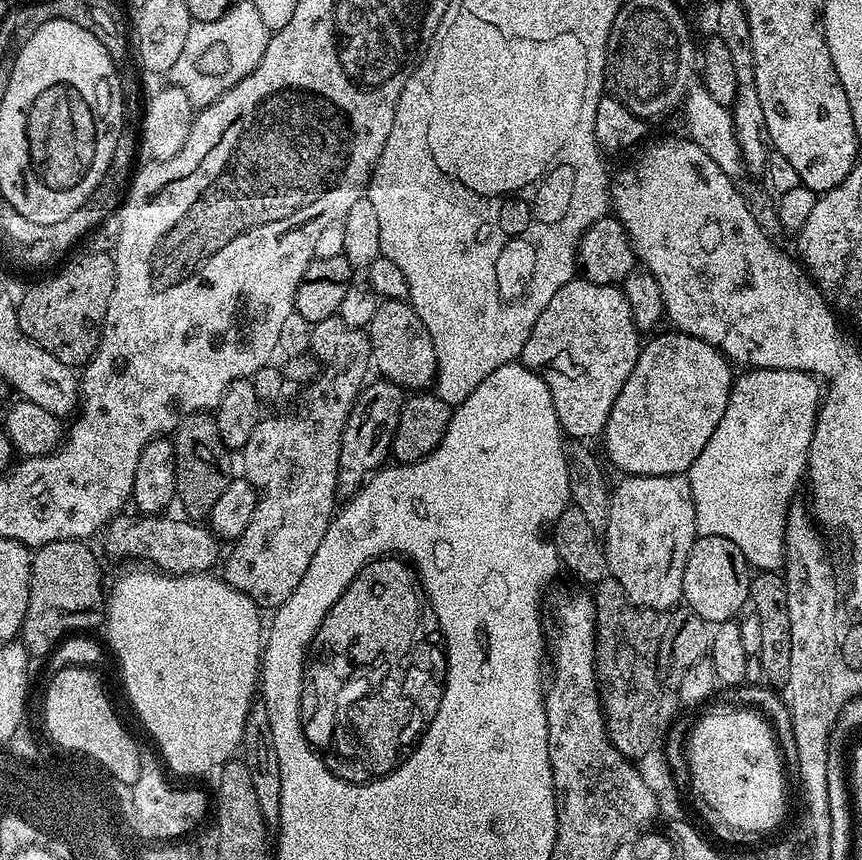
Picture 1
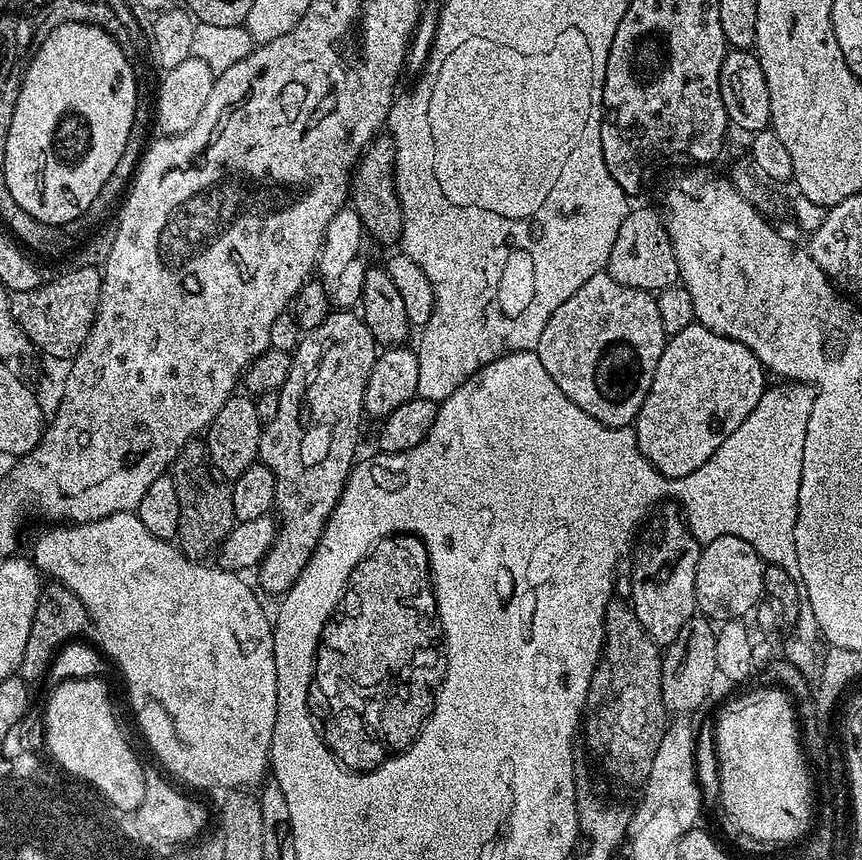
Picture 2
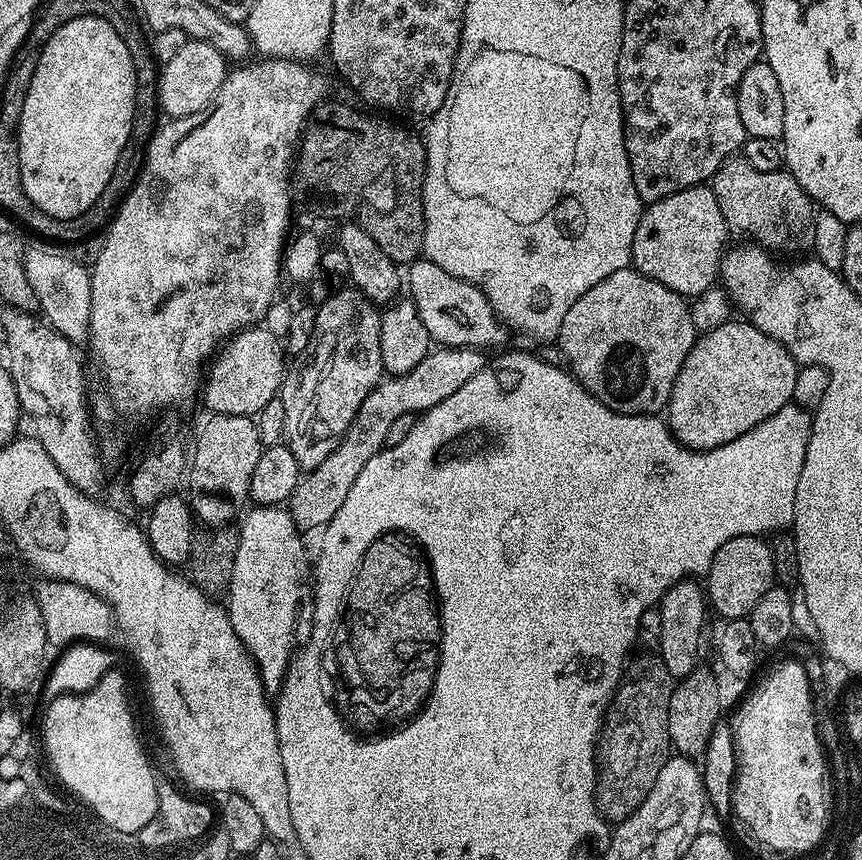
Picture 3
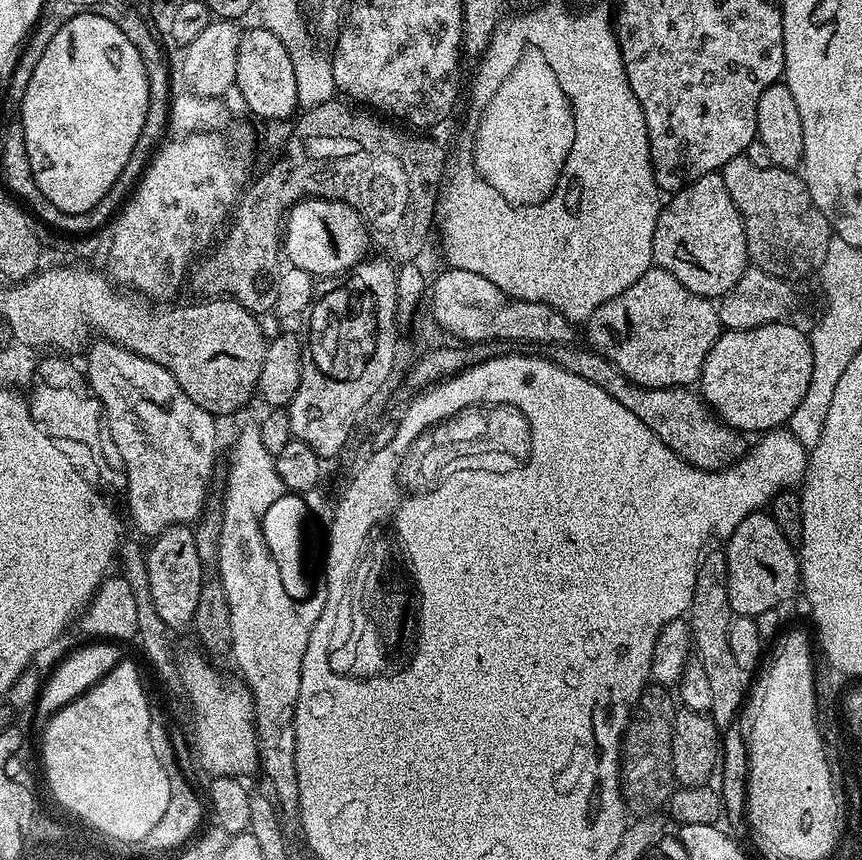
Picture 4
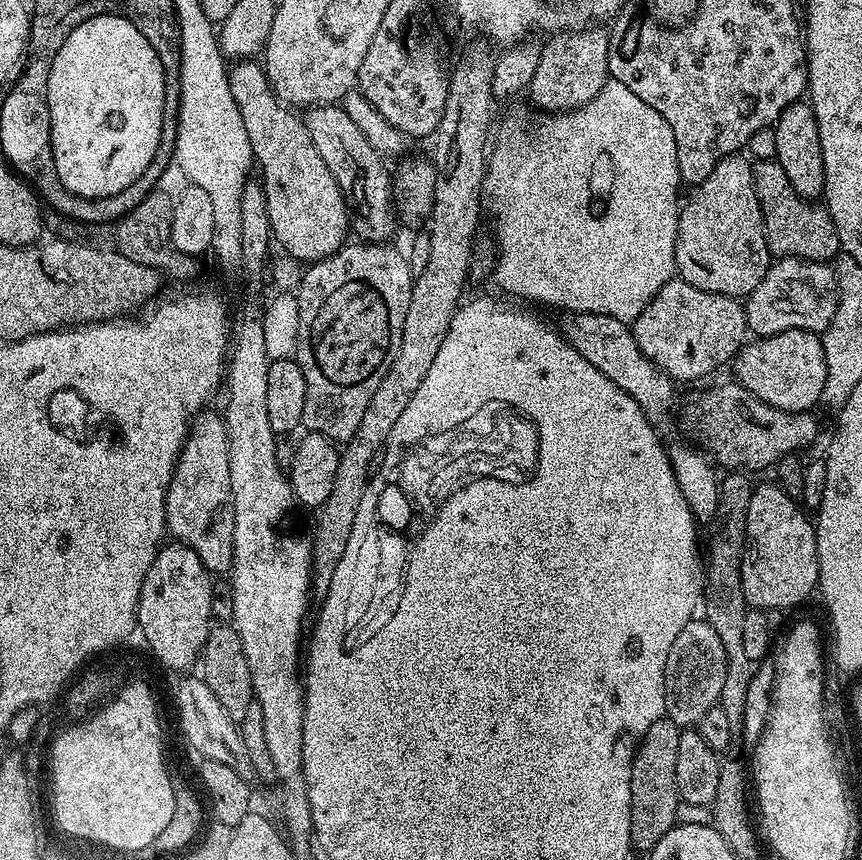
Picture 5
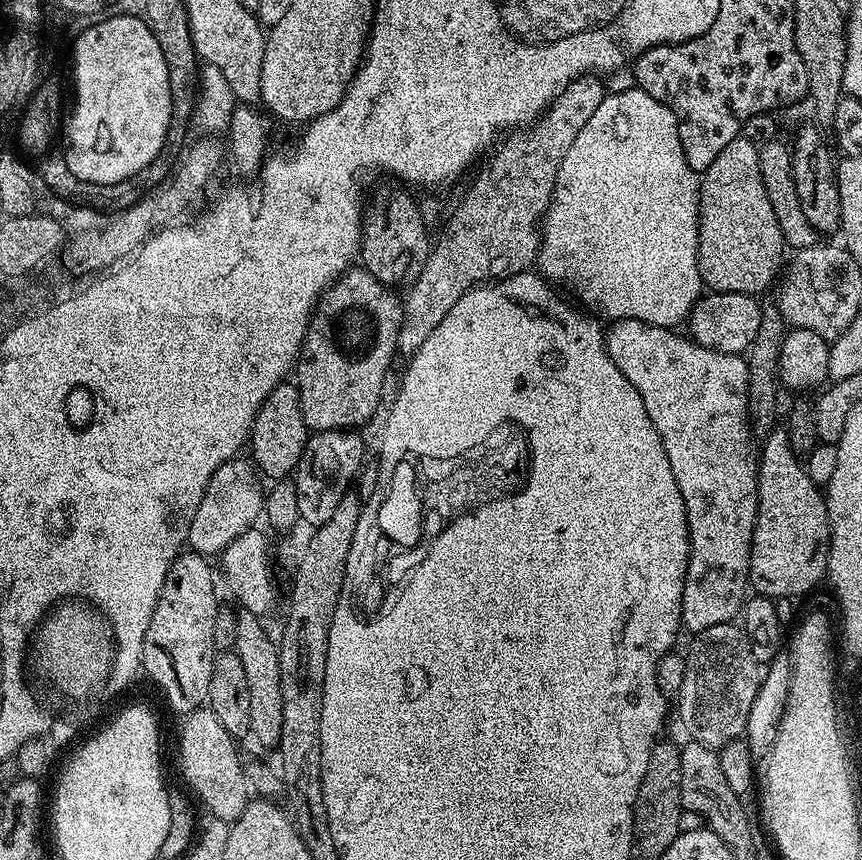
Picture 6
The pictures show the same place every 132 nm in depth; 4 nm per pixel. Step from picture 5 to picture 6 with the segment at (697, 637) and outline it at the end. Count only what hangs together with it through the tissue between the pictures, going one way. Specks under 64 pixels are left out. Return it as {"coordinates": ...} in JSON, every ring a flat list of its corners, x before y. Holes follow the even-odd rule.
{"coordinates":[[731,623,710,627,708,634,704,634,692,650,688,678,680,699,683,715,678,722,689,739,717,750,731,740,741,739,762,677,761,665,754,658,749,640,739,625]]}

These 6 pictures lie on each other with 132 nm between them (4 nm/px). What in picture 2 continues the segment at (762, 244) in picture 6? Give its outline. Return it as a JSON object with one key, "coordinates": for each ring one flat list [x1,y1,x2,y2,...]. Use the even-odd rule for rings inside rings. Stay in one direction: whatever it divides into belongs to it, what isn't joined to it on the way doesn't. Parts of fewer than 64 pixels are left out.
{"coordinates":[[633,207,629,211,626,222,622,222,622,230,618,230,614,250,610,250,606,271,610,278,614,278,614,282,622,282,622,286,653,294,659,294,663,288,673,287,679,281,680,267,657,209,655,212,652,208]]}

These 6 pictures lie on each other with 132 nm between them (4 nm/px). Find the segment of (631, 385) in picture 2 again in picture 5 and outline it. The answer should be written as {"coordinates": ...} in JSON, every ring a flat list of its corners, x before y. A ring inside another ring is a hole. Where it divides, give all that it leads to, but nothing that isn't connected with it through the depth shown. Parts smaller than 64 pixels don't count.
{"coordinates":[[679,278,668,280,666,286,662,286,659,294,648,303,646,310,642,310,642,314,631,321,630,327,632,337,638,342,638,350,676,382,700,380,715,368,722,367,727,360,729,363,744,347,749,335,744,306,737,297,698,290,698,286,690,286,690,282]]}

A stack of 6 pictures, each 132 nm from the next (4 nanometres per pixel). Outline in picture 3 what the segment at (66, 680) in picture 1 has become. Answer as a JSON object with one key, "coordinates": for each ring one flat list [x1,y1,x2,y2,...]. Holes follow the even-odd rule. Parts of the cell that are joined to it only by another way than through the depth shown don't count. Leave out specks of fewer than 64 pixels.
{"coordinates":[[111,670,90,690,54,697,43,709,48,716,48,748,56,760,56,768,64,775,68,786,78,794,88,796,96,804,102,818,112,820,115,827,140,830,152,817,152,808,158,800,158,790,152,776,148,776,148,764,136,748,138,734,134,708,128,705,128,684,118,670]]}

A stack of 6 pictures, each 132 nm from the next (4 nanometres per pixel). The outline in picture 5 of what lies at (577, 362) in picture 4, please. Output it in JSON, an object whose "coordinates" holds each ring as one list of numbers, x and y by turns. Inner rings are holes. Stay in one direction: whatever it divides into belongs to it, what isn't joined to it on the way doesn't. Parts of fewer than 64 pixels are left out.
{"coordinates":[[731,383,694,397,680,416,680,422,689,436,687,439,706,450,721,469,755,474,763,468,771,469,784,455,795,453,803,444,815,442,820,424,812,417,811,411,787,412,771,408,740,383]]}

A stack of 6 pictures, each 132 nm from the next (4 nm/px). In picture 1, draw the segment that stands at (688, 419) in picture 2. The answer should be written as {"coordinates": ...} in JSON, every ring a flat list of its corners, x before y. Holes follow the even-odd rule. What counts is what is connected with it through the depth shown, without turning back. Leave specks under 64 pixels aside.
{"coordinates":[[667,331,661,336,653,335,653,340,641,347,638,362,630,370,630,378,626,378,626,386,622,386,622,394,618,394,602,433,604,448,620,474,679,476,687,473,698,454,702,454,706,442,710,442,710,434,714,434,718,422,722,422,722,414,726,414,734,379,728,357,682,331]]}

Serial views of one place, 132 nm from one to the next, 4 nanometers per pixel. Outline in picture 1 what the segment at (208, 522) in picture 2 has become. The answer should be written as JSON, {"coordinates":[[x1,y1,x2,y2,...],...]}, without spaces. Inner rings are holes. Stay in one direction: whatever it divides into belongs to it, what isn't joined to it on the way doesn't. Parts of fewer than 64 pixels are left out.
{"coordinates":[[211,411,195,412,176,427,176,500,184,503,184,508,193,521,203,521,214,510,214,502,226,490,234,478,230,449,218,434,215,415]]}

